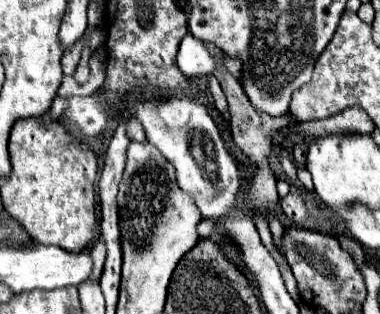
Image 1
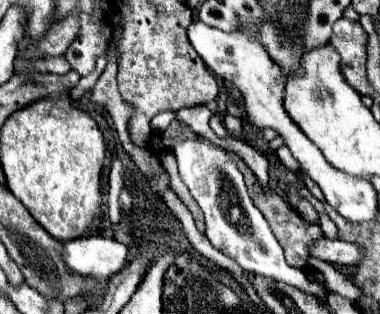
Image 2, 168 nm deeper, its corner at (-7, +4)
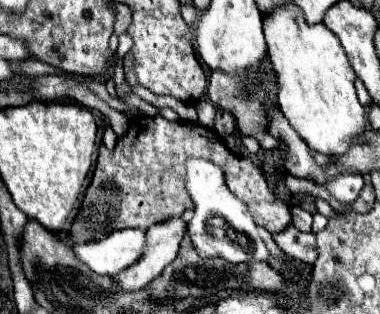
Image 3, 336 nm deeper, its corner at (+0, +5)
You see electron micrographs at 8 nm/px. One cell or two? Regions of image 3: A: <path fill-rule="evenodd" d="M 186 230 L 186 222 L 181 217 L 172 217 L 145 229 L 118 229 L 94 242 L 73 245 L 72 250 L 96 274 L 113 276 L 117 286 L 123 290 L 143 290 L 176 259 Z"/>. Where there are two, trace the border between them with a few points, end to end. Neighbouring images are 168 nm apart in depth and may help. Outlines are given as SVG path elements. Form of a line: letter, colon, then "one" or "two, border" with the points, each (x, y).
A: two, border (146, 228), (146, 240), (141, 256), (134, 263), (113, 276)

